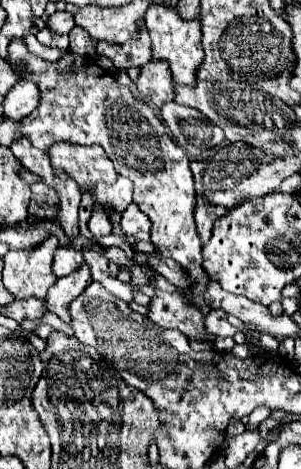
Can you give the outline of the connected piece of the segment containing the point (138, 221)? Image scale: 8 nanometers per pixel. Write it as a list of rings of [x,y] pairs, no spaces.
[[[131,203],[125,213],[123,213],[123,219],[121,219],[121,229],[123,233],[129,237],[129,239],[135,239],[135,241],[147,241],[149,239],[149,229],[151,223],[149,223],[149,217],[135,205]]]

